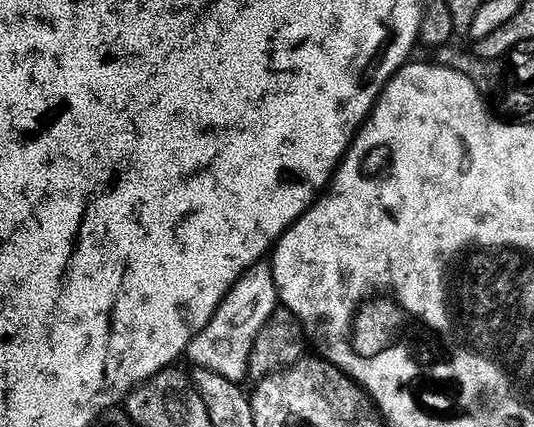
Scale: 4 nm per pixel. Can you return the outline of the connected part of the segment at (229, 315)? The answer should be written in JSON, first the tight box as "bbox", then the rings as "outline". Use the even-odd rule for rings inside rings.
{"bbox":[186,264,280,383],"outline":[[[261,264],[250,267],[236,281],[232,291],[222,300],[222,304],[216,315],[210,320],[210,324],[206,324],[206,328],[192,339],[186,351],[187,361],[192,361],[196,368],[201,371],[225,378],[227,382],[243,383],[248,378],[248,361],[250,360],[250,352],[254,348],[254,340],[258,336],[258,332],[262,332],[266,320],[270,320],[272,313],[277,310],[279,302],[280,293],[276,290],[276,281],[272,275],[271,265]]]}

